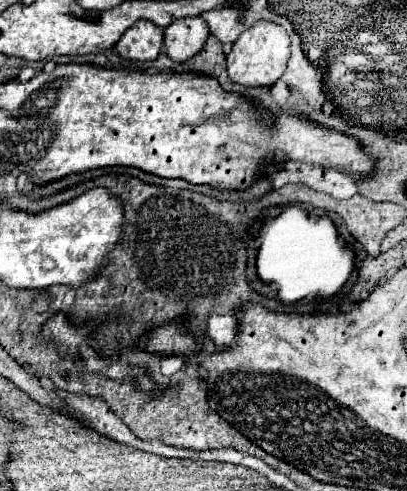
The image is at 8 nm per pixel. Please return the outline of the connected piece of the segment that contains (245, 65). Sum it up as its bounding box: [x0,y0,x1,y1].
[227,22,289,86]

